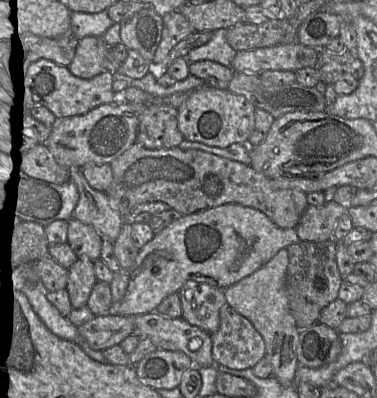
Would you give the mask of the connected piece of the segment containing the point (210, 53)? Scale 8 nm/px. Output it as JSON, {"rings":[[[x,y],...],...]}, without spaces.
{"rings":[[[226,30],[213,31],[206,44],[189,51],[187,60],[190,63],[209,60],[230,67],[236,51],[226,41]]]}

